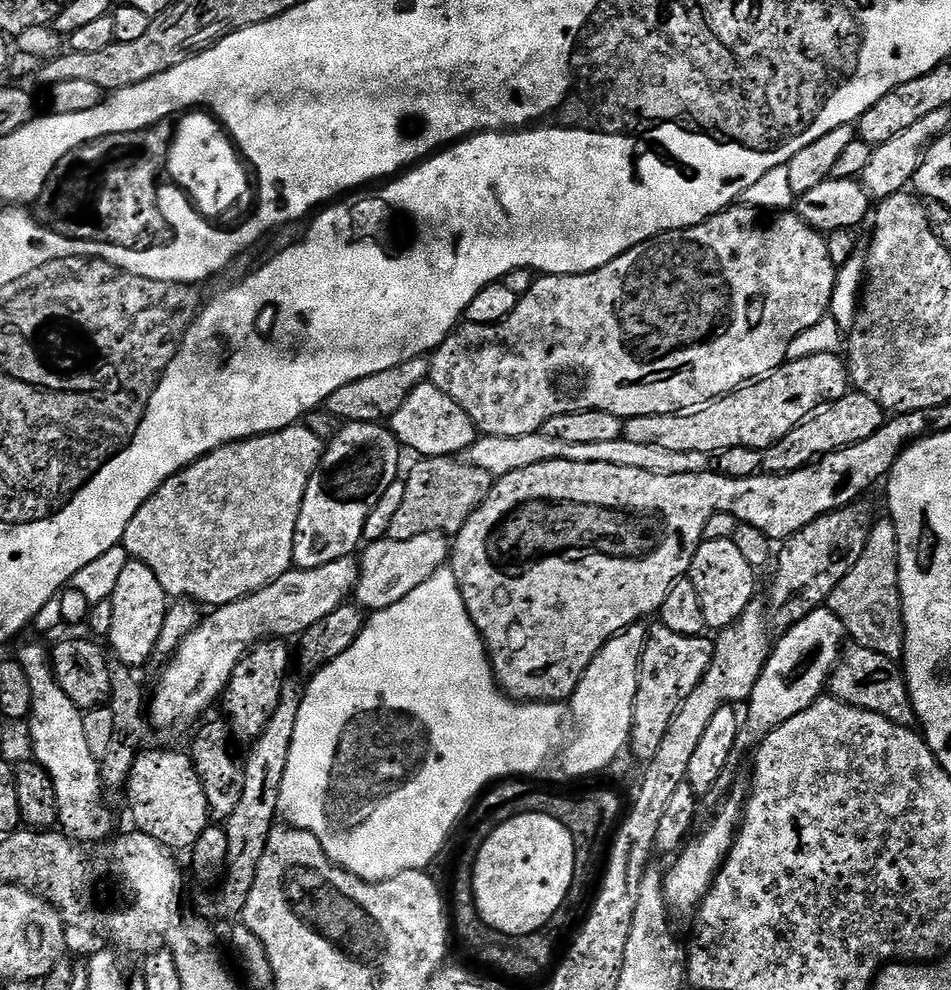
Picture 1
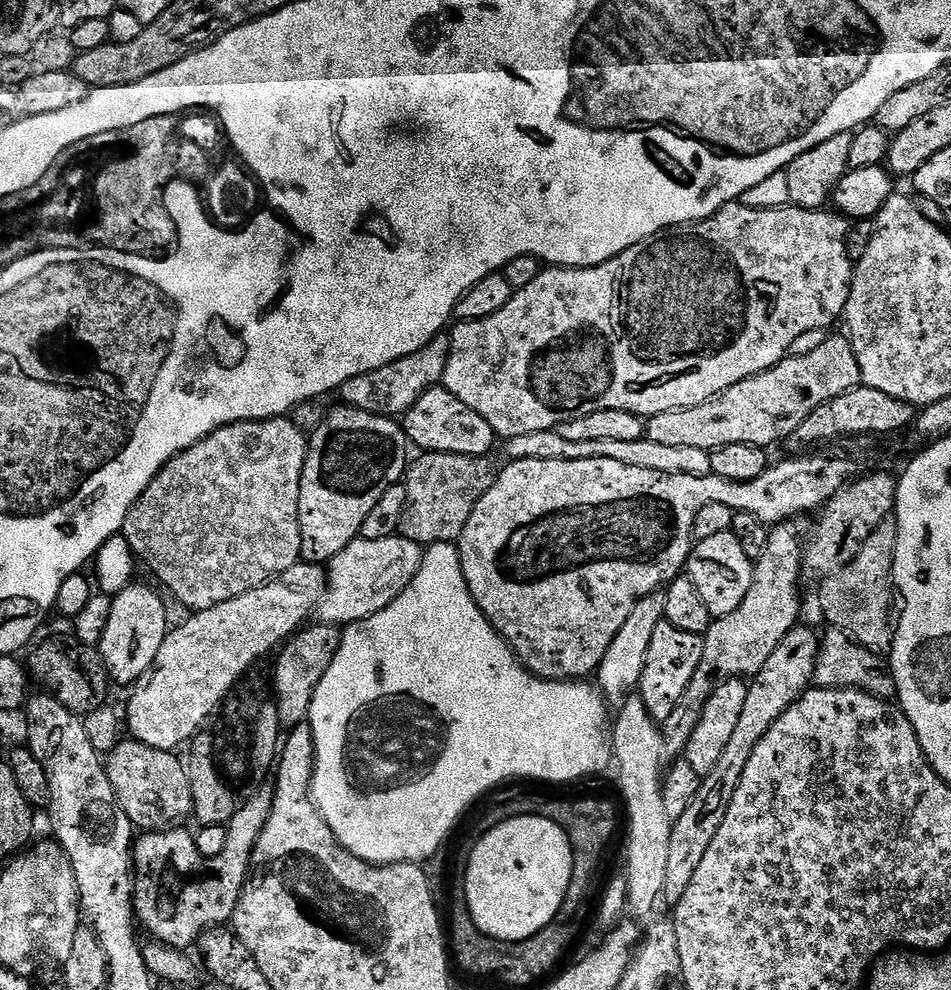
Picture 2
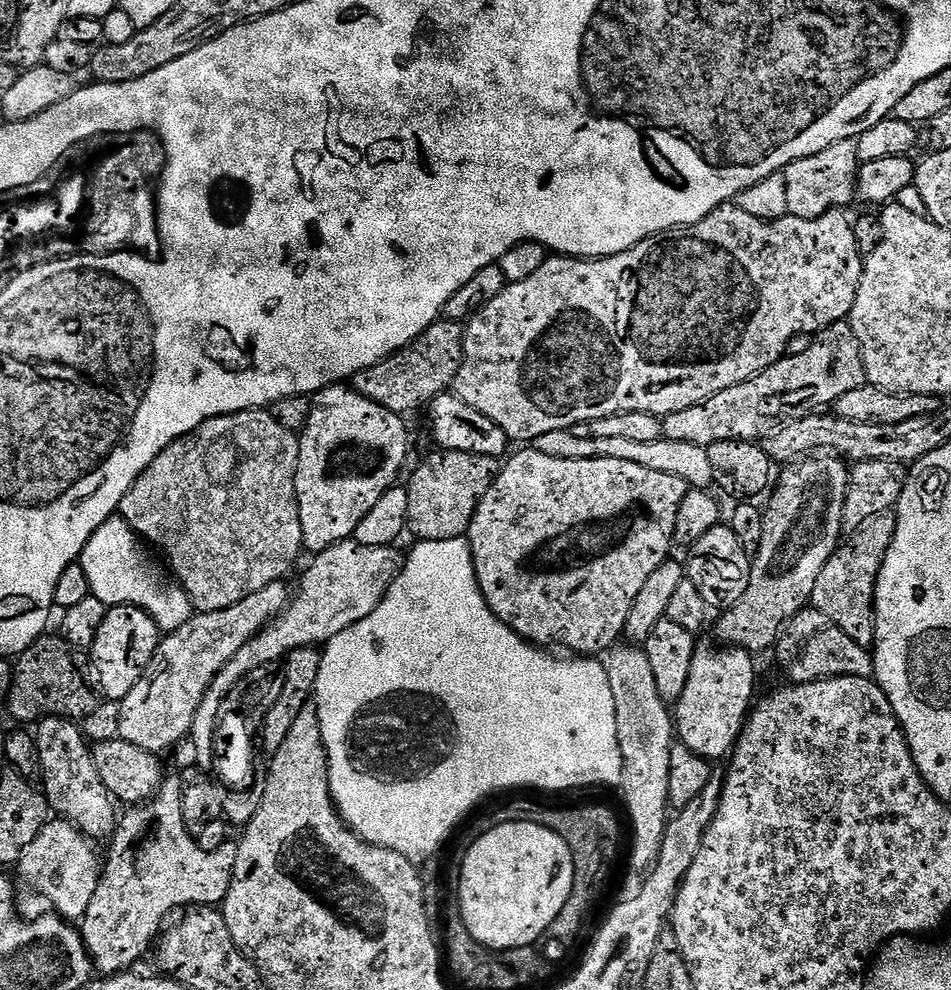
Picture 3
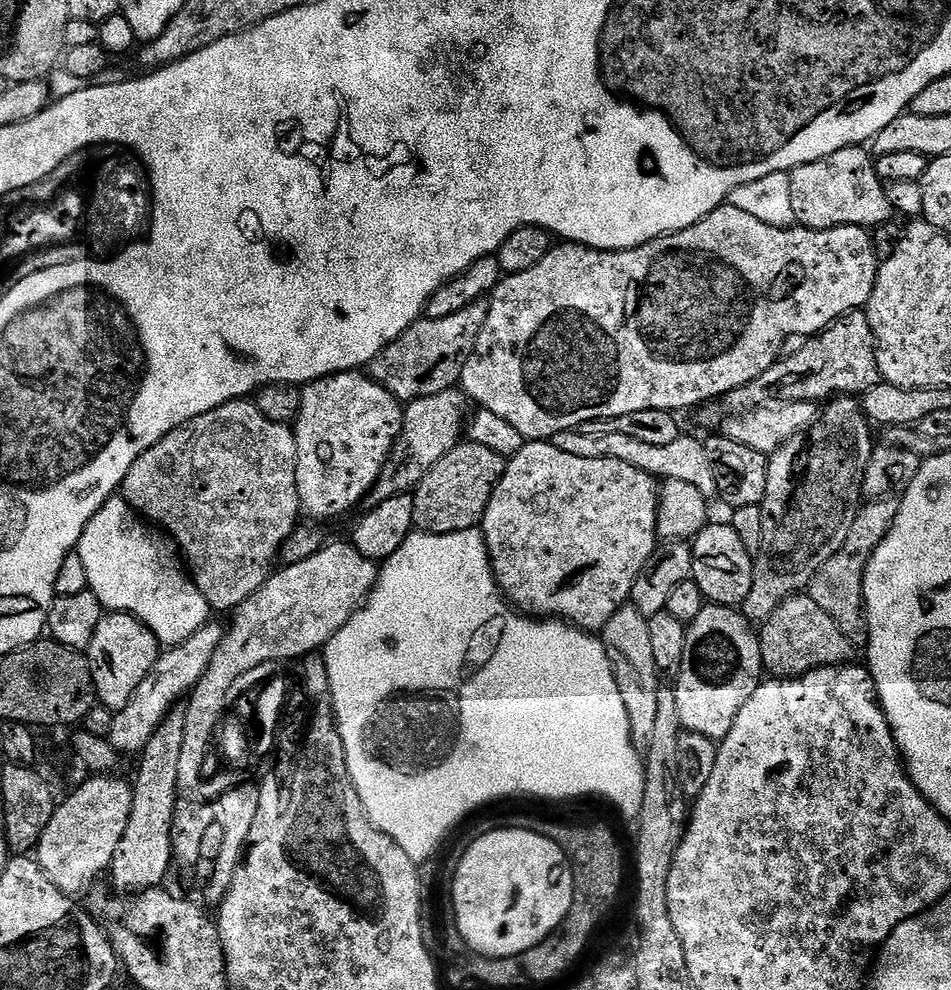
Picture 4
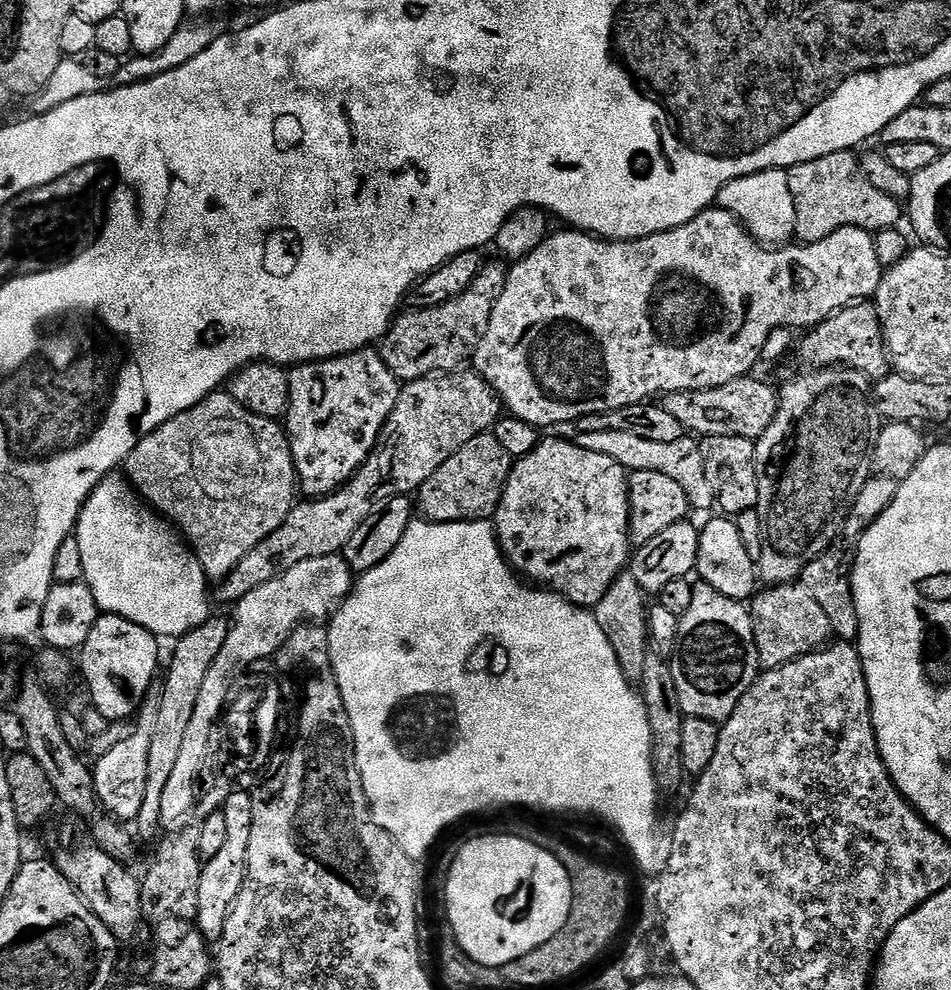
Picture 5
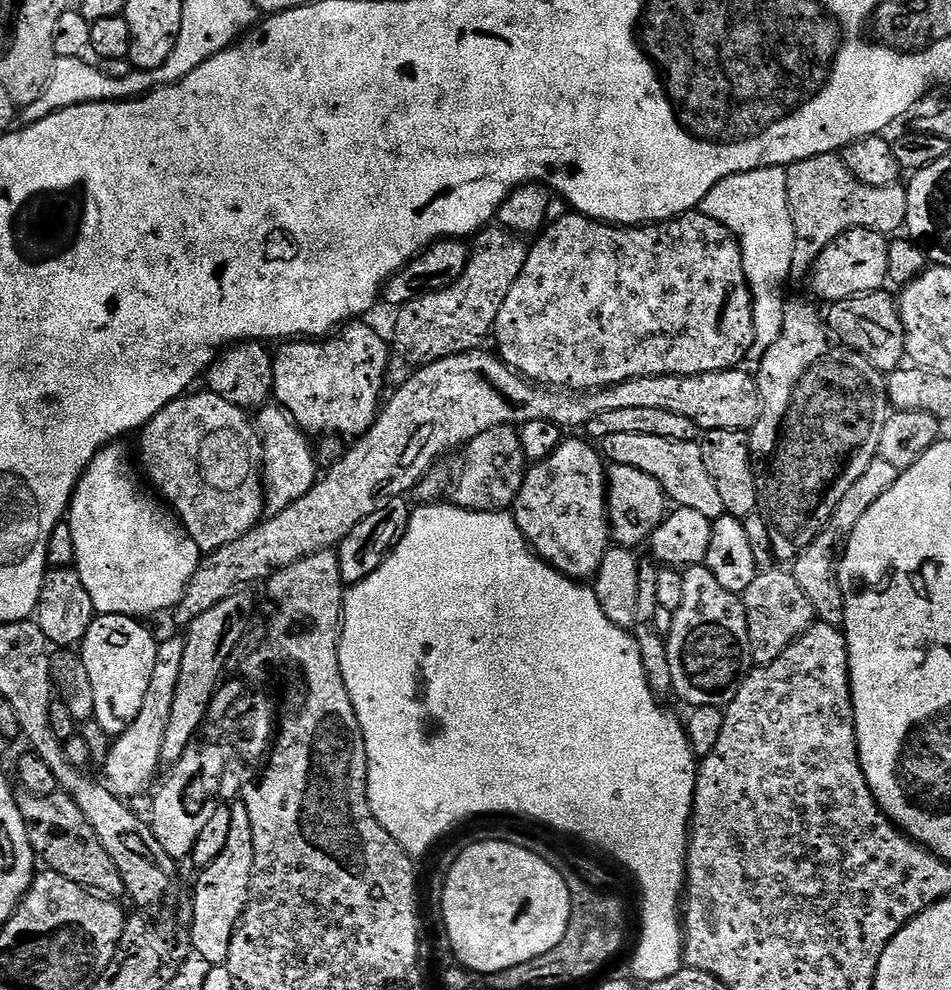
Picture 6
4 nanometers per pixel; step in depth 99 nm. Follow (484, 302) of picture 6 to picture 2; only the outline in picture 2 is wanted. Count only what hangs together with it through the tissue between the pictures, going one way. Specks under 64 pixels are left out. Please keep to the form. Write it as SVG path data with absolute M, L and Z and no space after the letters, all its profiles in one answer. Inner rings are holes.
M441 334L435 336L430 343L422 346L414 354L406 354L406 358L398 358L378 370L370 370L366 374L358 374L358 378L350 378L338 389L345 405L366 410L370 414L403 418L427 391L437 387L446 374L446 364L450 354L449 337Z

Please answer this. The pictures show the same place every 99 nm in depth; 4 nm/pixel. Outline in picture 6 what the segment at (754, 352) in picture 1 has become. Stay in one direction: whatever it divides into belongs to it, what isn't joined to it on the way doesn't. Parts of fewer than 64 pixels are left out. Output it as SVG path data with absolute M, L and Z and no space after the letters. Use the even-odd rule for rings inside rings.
M699 210L675 216L672 220L639 226L606 224L602 220L591 220L588 216L567 215L558 217L556 221L553 219L531 241L526 266L522 266L518 282L510 286L510 294L506 294L506 302L502 302L502 310L498 310L494 329L497 348L495 351L504 363L510 365L515 372L519 372L525 380L553 390L571 390L575 393L595 392L598 388L609 388L630 378L643 376L701 376L711 372L726 372L729 368L745 363L748 352L752 349L754 336L752 291L748 289L740 244L736 237L730 234L730 230L722 226L722 222L714 222L714 218ZM851 228L844 232L816 260L810 269L812 292L827 302L849 300L867 292L881 291L889 283L888 245L889 237L874 228Z

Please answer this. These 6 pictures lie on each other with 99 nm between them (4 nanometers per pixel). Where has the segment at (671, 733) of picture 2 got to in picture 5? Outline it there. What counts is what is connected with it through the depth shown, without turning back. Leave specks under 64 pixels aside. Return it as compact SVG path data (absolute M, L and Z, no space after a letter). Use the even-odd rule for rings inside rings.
M825 366L809 371L809 373L809 376L796 376L793 380L786 381L784 385L779 385L780 405L774 414L774 422L770 422L770 426L766 426L766 430L756 441L756 469L758 470L758 494L760 495L758 511L760 519L764 521L764 549L762 558L758 561L758 576L768 586L799 581L806 566L810 562L814 562L814 558L821 556L840 537L846 518L858 498L858 490L862 490L862 486L866 486L869 476L874 472L872 451L876 445L876 436L882 427L882 420L874 403L873 381L863 376L858 370L847 366Z

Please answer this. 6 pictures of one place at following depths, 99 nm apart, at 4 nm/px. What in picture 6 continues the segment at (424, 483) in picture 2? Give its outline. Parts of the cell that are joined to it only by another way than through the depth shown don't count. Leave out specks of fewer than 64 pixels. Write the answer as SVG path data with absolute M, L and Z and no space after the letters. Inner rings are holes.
M503 424L494 426L494 430L486 430L478 434L467 444L463 451L464 465L460 468L460 477L455 477L454 483L450 488L451 503L458 508L465 508L471 512L506 512L515 505L518 494L522 490L522 461L524 460L524 451L520 448L520 434L513 425Z

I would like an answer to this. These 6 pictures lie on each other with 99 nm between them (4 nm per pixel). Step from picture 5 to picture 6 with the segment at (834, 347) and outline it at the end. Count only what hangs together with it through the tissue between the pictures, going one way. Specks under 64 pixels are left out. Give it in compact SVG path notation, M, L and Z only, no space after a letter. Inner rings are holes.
M887 291L867 292L861 296L855 296L849 300L837 300L826 312L826 327L833 337L843 347L852 348L855 352L861 352L867 356L868 361L880 372L885 374L895 372L905 363L906 353L904 350L904 327L900 321L900 310L895 299L887 296Z

